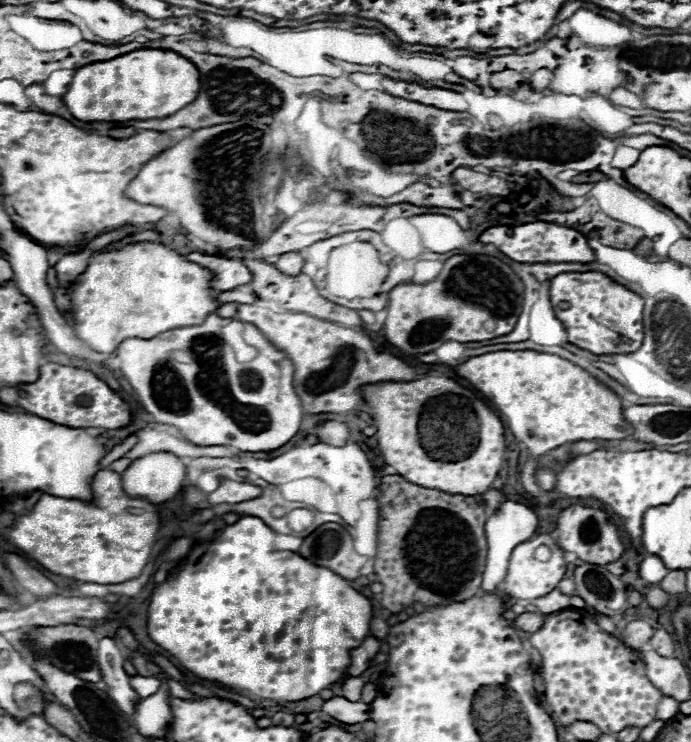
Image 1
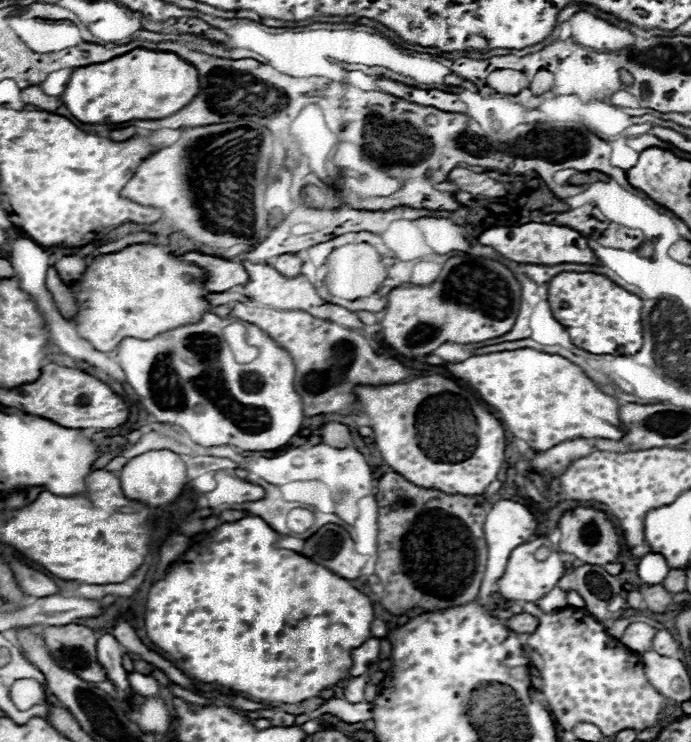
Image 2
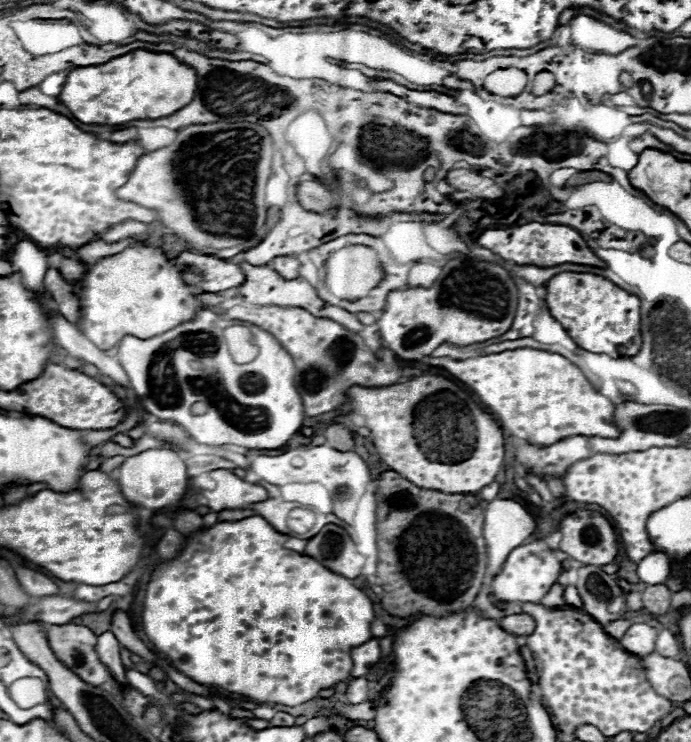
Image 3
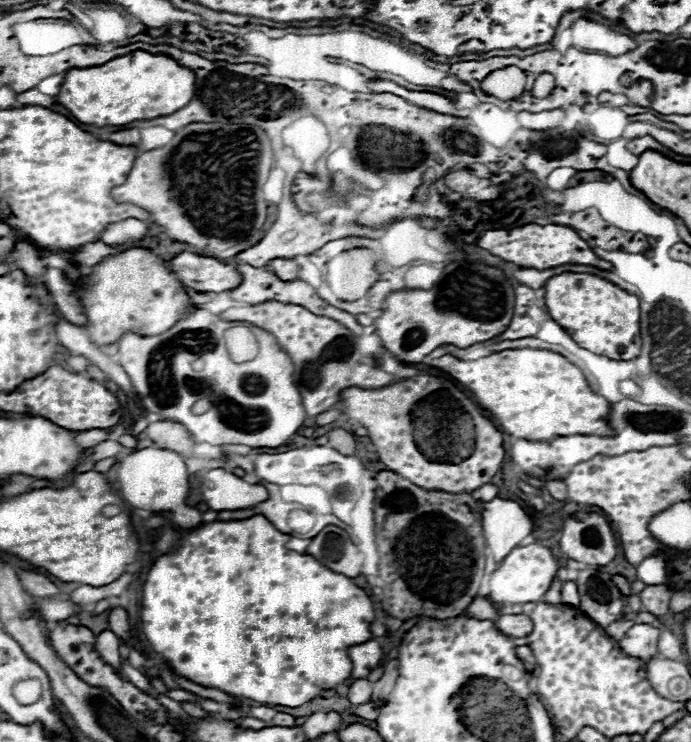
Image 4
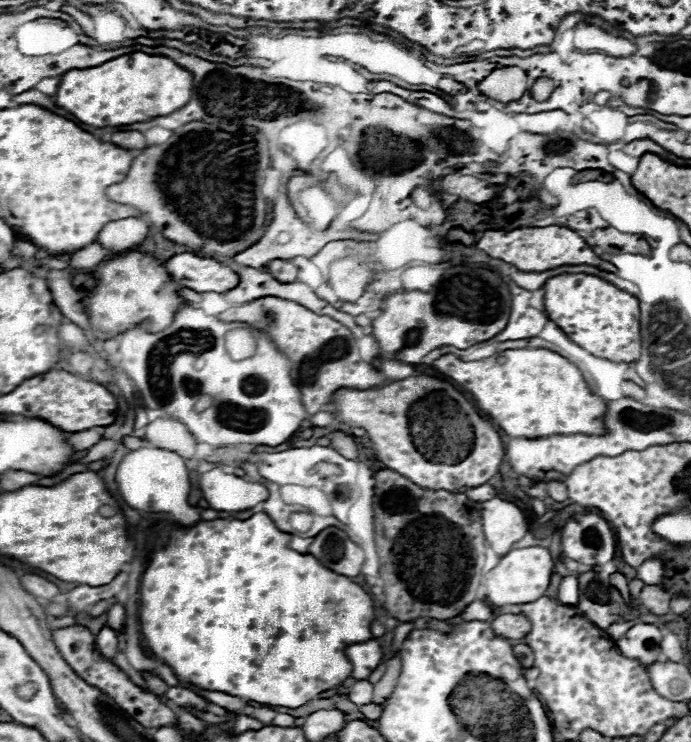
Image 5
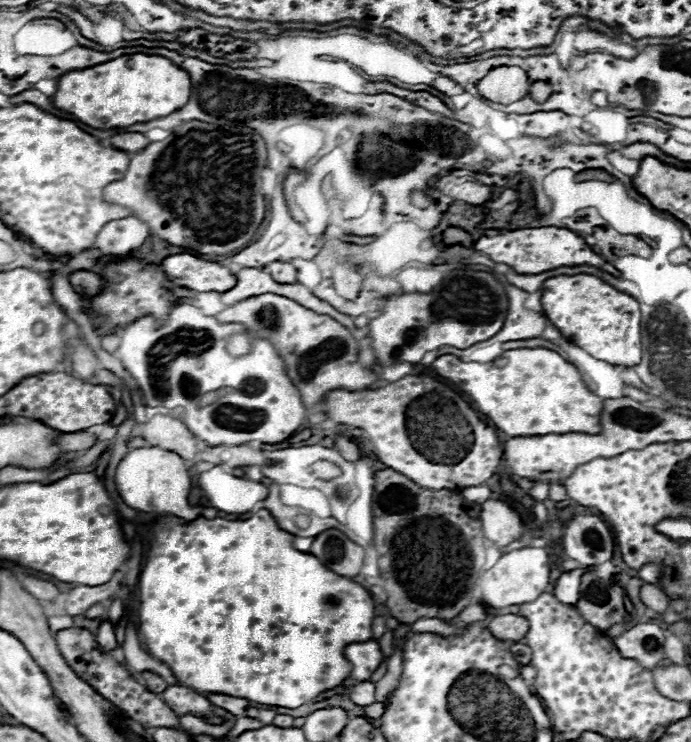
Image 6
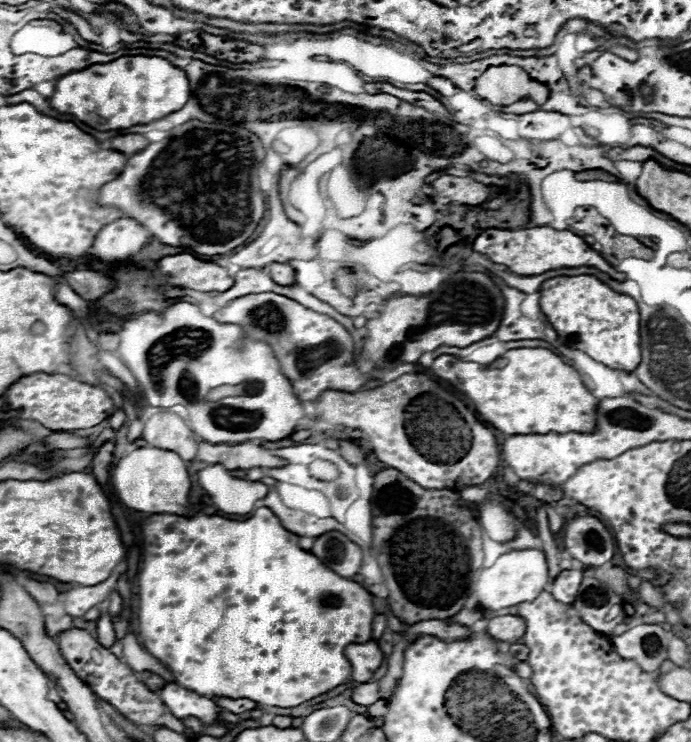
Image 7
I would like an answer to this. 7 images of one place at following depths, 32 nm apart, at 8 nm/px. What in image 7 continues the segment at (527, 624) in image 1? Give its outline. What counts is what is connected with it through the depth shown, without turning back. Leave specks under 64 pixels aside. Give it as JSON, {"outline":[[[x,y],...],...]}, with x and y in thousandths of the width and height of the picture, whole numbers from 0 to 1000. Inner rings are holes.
{"outline":[[[738,827],[709,833],[706,844],[703,844],[703,852],[712,860],[726,863],[726,865],[738,865],[738,868],[747,868],[758,857],[758,849],[761,849],[758,836],[753,836],[750,830],[738,830]]]}

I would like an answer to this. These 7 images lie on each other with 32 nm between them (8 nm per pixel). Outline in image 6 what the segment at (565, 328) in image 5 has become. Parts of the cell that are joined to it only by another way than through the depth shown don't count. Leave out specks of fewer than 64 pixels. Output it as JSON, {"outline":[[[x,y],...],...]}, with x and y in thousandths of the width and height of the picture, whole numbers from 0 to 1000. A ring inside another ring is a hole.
{"outline":[[[854,369],[836,372],[805,372],[784,383],[784,420],[808,447],[831,461],[836,469],[851,474],[863,485],[874,485],[886,493],[915,496],[926,488],[926,415],[923,407],[889,391]]]}

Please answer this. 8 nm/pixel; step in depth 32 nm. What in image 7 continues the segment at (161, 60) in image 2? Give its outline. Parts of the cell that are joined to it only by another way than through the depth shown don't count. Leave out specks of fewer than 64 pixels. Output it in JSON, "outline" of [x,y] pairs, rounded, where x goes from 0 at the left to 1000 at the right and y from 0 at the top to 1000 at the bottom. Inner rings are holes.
{"outline":[[[177,75],[153,86],[133,86],[81,108],[72,146],[104,154],[136,175],[179,175],[197,167],[217,167],[260,148],[275,129],[269,100],[229,75]]]}

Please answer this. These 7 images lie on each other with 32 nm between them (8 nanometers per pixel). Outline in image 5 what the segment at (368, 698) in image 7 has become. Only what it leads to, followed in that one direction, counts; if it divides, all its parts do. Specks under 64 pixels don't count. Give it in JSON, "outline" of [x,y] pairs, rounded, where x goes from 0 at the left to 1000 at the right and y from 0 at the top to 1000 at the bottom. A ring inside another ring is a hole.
{"outline":[[[518,916],[518,919],[507,927],[507,933],[504,933],[507,946],[512,946],[512,949],[518,949],[518,951],[527,951],[527,949],[541,946],[538,938],[541,938],[541,922],[535,922],[533,916]]]}

